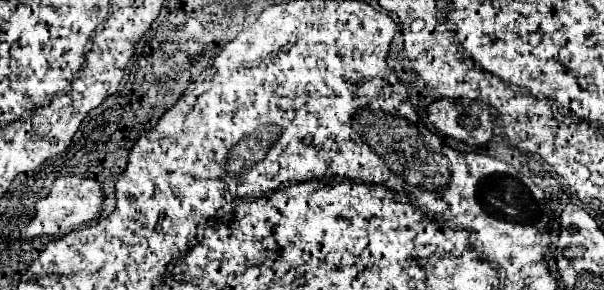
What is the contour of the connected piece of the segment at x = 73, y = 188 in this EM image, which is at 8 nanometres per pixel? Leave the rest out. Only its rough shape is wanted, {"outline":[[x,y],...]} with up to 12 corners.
{"outline":[[60,176],[20,232],[68,234],[100,216],[100,182]]}

